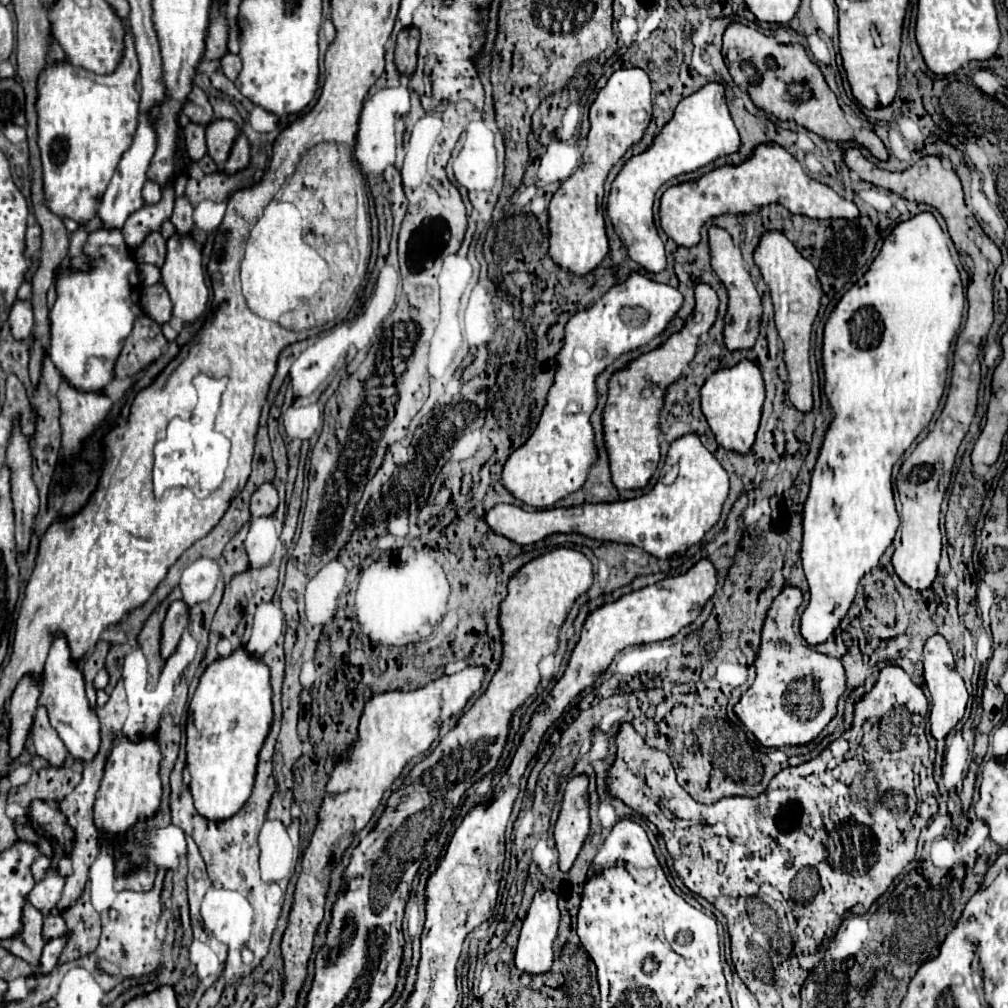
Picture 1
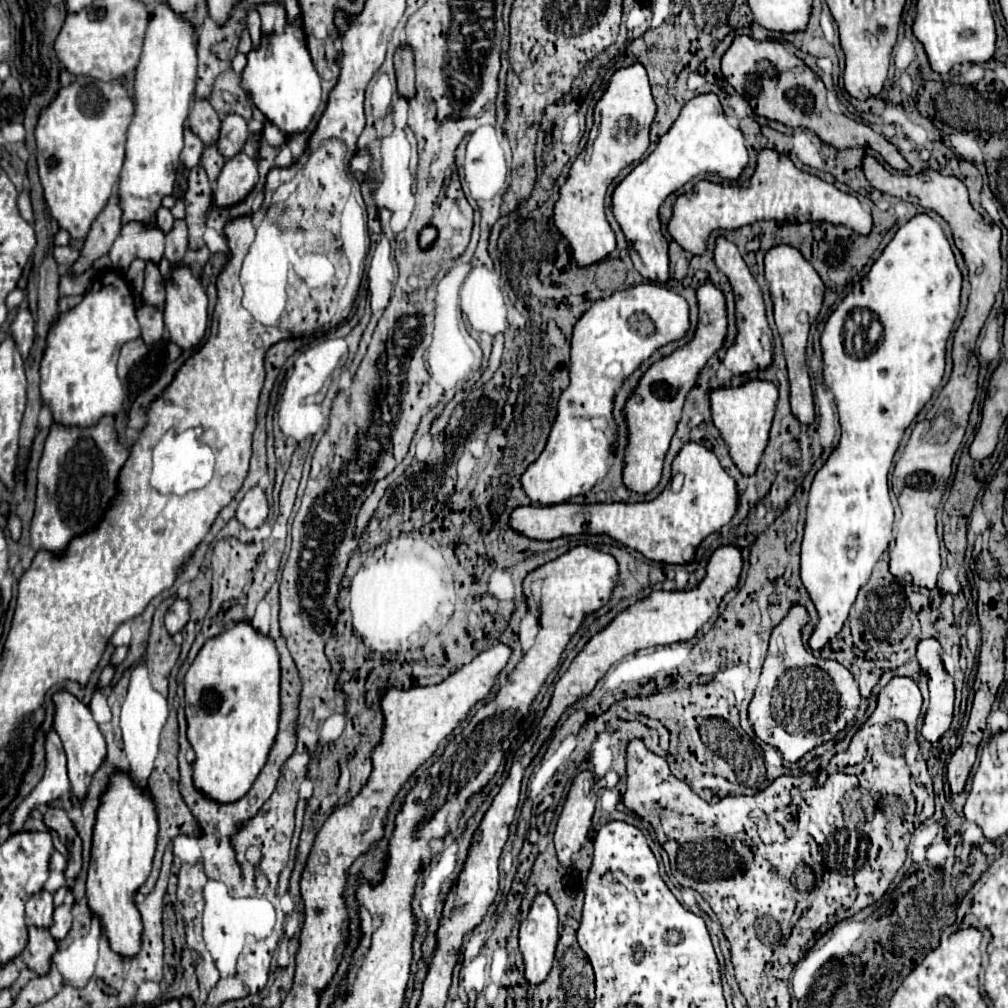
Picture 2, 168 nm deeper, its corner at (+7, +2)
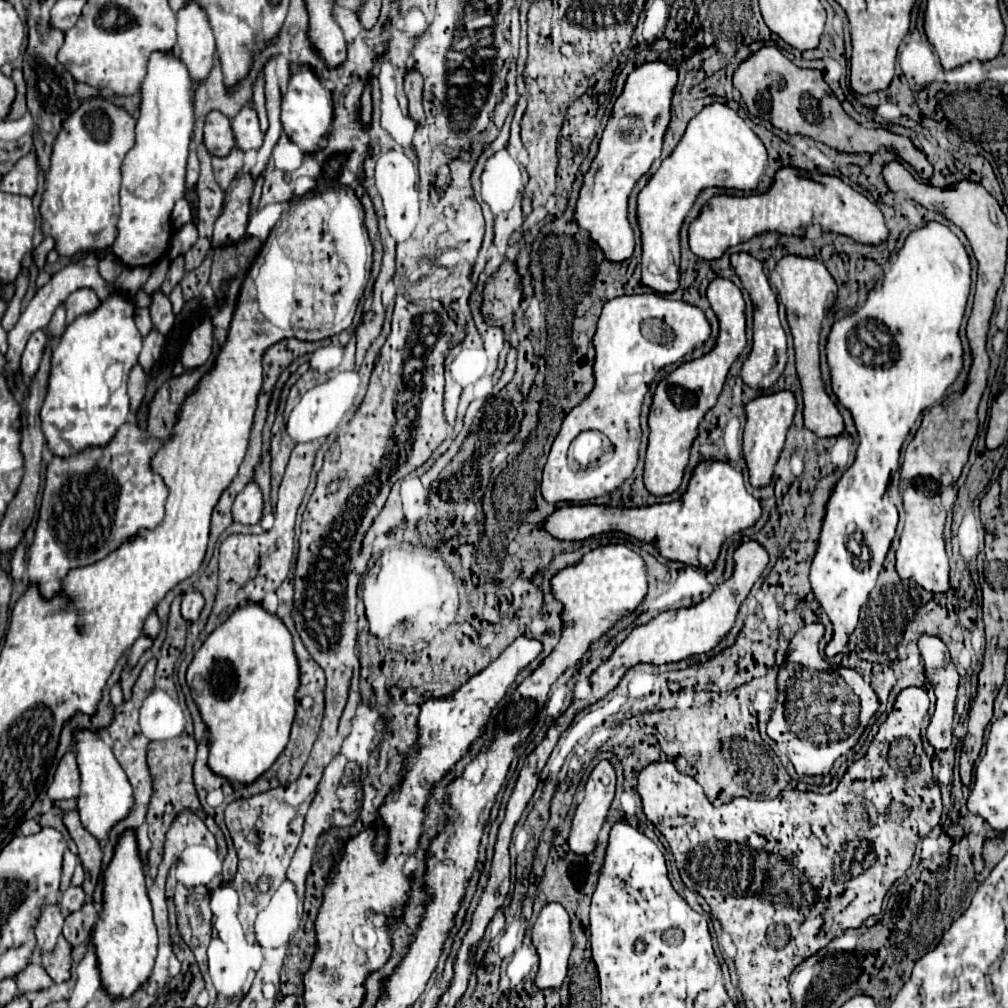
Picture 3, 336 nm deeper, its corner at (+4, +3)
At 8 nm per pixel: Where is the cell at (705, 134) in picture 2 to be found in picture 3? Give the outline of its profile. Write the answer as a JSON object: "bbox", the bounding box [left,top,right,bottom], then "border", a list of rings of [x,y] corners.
{"bbox":[636,102,766,292],"border":[[[714,102],[710,106],[704,106],[690,122],[688,128],[678,142],[678,146],[672,150],[672,154],[662,160],[660,168],[652,174],[648,184],[638,192],[636,200],[636,218],[638,228],[642,234],[642,284],[650,286],[654,292],[674,292],[678,288],[678,268],[680,268],[680,226],[684,222],[684,216],[688,214],[690,206],[694,204],[696,196],[708,188],[708,186],[720,186],[720,188],[734,188],[734,190],[754,190],[758,186],[760,176],[766,168],[766,148],[760,142],[760,138],[750,130],[750,126],[726,104]]]}

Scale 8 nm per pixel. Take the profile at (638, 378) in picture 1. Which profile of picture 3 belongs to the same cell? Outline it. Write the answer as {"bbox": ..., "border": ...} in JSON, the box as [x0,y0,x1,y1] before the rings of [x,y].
{"bbox":[644,278,746,496],"border":[[[716,278],[714,282],[710,282],[706,296],[720,324],[716,346],[706,356],[684,362],[670,374],[666,374],[664,380],[658,382],[652,398],[652,408],[648,416],[650,434],[644,462],[644,486],[654,496],[672,494],[674,490],[678,490],[688,462],[690,444],[696,438],[698,424],[702,416],[716,404],[716,398],[724,386],[732,362],[740,356],[740,352],[746,346],[746,306],[740,290],[730,280]]]}

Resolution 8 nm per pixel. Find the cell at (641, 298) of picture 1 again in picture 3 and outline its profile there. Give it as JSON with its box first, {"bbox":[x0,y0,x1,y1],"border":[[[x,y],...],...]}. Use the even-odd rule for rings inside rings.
{"bbox":[540,292,710,504],"border":[[[648,292],[648,294],[634,294],[634,296],[618,296],[612,298],[604,304],[602,314],[596,324],[594,332],[594,348],[596,348],[596,358],[594,358],[594,388],[586,400],[576,404],[568,416],[562,422],[562,428],[552,444],[552,450],[548,454],[548,462],[542,470],[542,484],[540,492],[542,498],[550,504],[556,502],[582,502],[590,498],[598,498],[602,494],[608,494],[616,490],[636,468],[638,462],[638,448],[640,448],[640,406],[644,400],[644,394],[648,392],[650,382],[654,380],[656,372],[668,364],[674,364],[682,360],[684,354],[692,352],[696,346],[704,344],[710,336],[710,324],[704,316],[704,312],[684,300],[670,300],[658,292]],[[582,430],[598,430],[608,436],[608,440],[614,446],[614,456],[602,464],[588,466],[588,468],[572,468],[566,460],[566,452],[570,442],[582,432]]]}

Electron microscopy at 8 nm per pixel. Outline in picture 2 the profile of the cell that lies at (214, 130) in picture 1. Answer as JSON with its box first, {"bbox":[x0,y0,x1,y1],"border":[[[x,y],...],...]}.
{"bbox":[217,113,249,159],"border":[[[235,113],[227,115],[221,121],[221,135],[219,135],[219,141],[217,141],[217,149],[221,151],[221,155],[225,159],[231,159],[243,149],[247,137],[249,137],[247,121],[241,115],[235,115]]]}

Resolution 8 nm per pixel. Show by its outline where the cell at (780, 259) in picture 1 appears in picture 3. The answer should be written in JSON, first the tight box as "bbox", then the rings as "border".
{"bbox":[776,256,844,436],"border":[[[784,256],[776,264],[776,272],[780,274],[784,282],[784,290],[778,296],[786,308],[788,326],[794,338],[796,372],[798,372],[798,380],[802,386],[802,398],[804,398],[804,426],[818,436],[838,436],[844,424],[842,424],[842,416],[836,404],[828,398],[822,386],[820,356],[818,356],[818,328],[820,328],[820,322],[824,320],[826,310],[836,300],[836,290],[838,290],[836,282],[822,262],[802,258],[802,256]]]}

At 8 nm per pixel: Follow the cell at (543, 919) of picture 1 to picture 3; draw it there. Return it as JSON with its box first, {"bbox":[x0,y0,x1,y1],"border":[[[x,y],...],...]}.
{"bbox":[532,902,572,988],"border":[[[548,902],[538,920],[532,926],[532,944],[540,956],[540,968],[536,974],[536,986],[538,988],[558,988],[562,986],[566,974],[568,974],[568,958],[572,952],[572,936],[570,936],[570,920],[568,920],[568,912],[556,904],[556,902]]]}

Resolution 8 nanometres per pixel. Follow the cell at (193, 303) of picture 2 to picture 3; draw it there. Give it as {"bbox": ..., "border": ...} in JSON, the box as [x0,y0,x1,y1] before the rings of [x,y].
{"bbox":[182,318,212,370],"border":[[[202,318],[200,324],[190,332],[188,342],[184,344],[182,350],[182,364],[186,370],[198,368],[202,366],[210,354],[212,354],[212,320],[210,318]]]}

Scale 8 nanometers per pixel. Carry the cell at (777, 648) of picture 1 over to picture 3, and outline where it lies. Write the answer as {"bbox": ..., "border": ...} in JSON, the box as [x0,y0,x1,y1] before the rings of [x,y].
{"bbox":[766,622,878,776],"border":[[[814,622],[800,628],[790,640],[786,660],[776,678],[776,704],[766,724],[766,734],[774,742],[786,746],[788,758],[796,772],[806,776],[828,774],[834,760],[856,744],[868,720],[878,710],[874,690],[856,670],[836,666],[834,672],[834,666],[822,660],[818,652],[818,642],[822,636],[824,626]]]}

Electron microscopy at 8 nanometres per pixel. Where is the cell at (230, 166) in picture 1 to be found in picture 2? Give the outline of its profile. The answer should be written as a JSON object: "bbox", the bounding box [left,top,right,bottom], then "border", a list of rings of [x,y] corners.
{"bbox":[215,151,257,207],"border":[[[241,151],[221,169],[215,191],[215,207],[231,207],[241,203],[257,185],[257,181],[257,163]]]}

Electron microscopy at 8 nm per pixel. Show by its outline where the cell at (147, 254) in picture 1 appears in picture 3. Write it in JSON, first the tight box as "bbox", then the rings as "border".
{"bbox":[150,290,174,334],"border":[[[156,290],[152,294],[152,304],[150,304],[150,314],[152,314],[152,322],[154,328],[160,334],[168,334],[168,330],[174,324],[174,312],[172,312],[172,304],[166,298],[166,294],[162,290]]]}

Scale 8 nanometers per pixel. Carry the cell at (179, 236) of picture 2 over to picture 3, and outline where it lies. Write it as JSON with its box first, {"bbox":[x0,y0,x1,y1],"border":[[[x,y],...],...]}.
{"bbox":[160,256,186,294],"border":[[[176,256],[176,258],[172,260],[172,264],[170,264],[170,270],[168,270],[168,276],[166,276],[164,284],[160,286],[162,292],[164,292],[164,294],[170,294],[172,288],[182,280],[184,272],[186,272],[186,270],[184,270],[184,256]]]}

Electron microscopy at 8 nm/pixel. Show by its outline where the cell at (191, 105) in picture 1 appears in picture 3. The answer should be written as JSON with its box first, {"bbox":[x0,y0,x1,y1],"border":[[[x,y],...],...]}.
{"bbox":[204,112,234,156],"border":[[[210,112],[204,120],[204,146],[212,156],[226,156],[234,148],[230,120],[222,112]]]}

